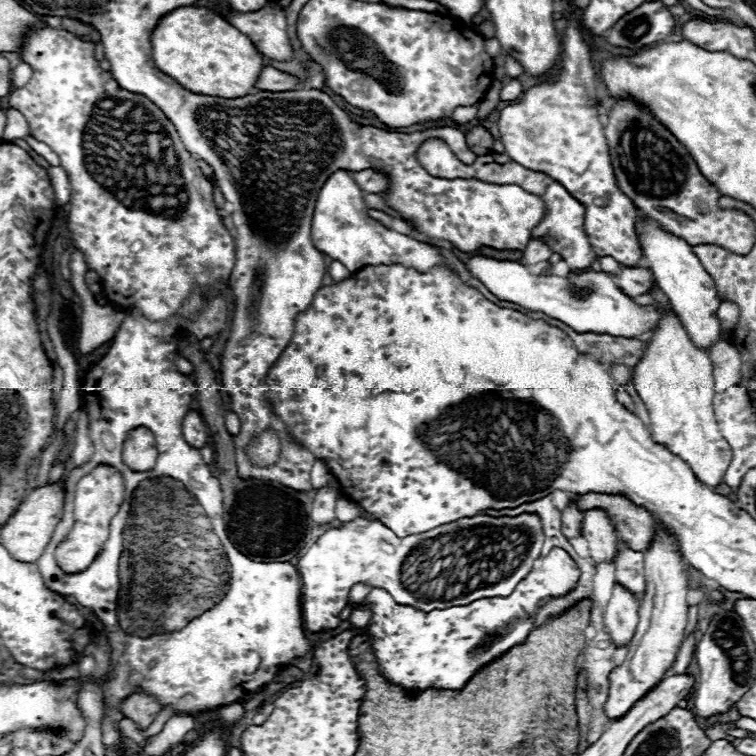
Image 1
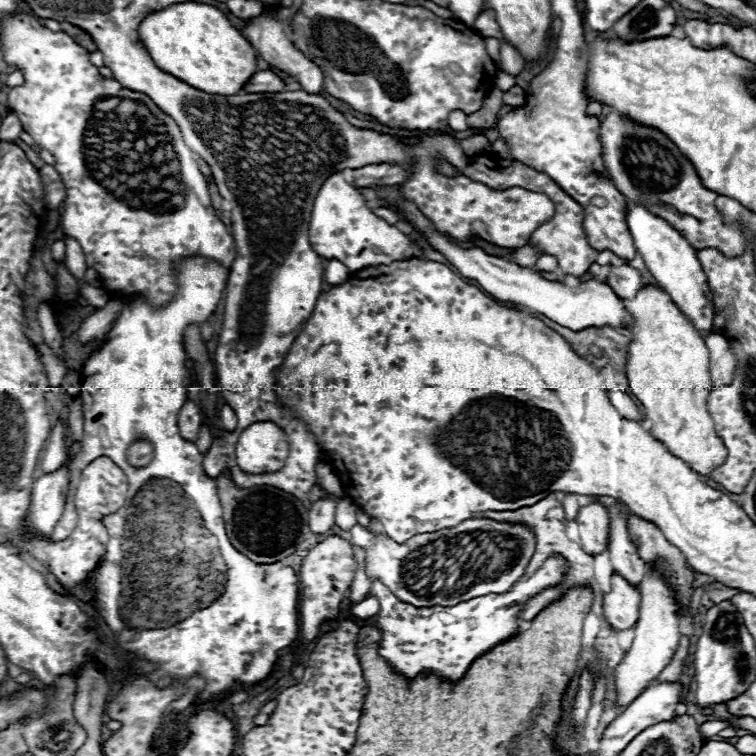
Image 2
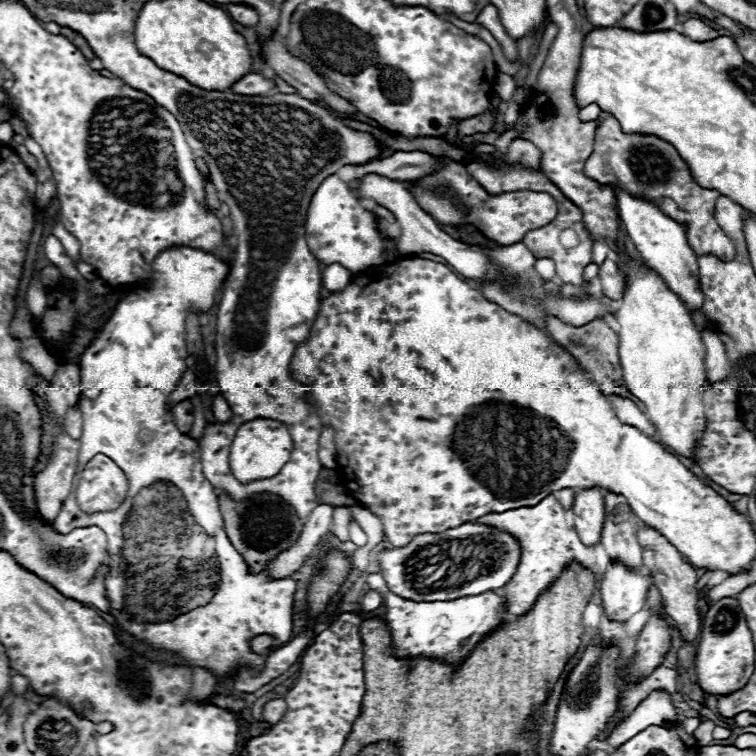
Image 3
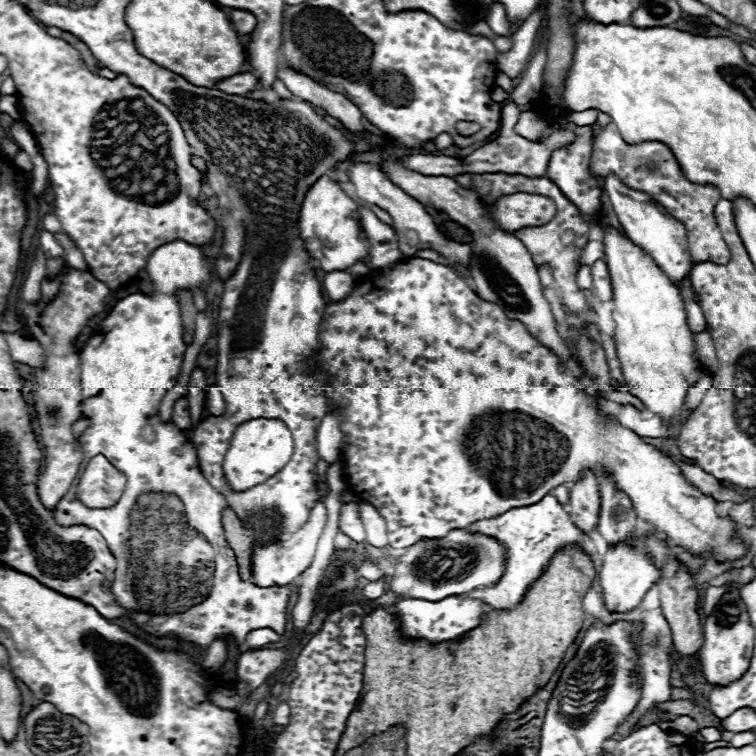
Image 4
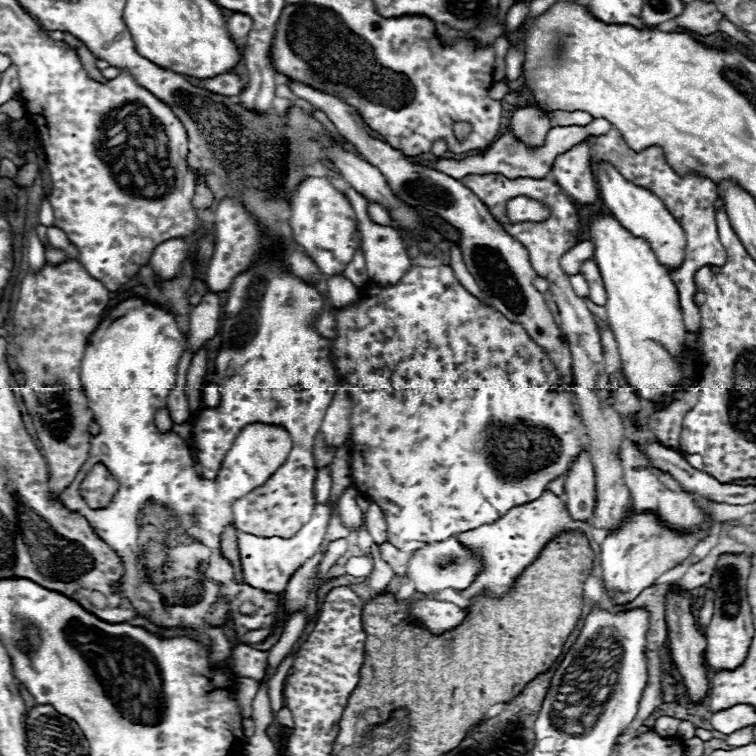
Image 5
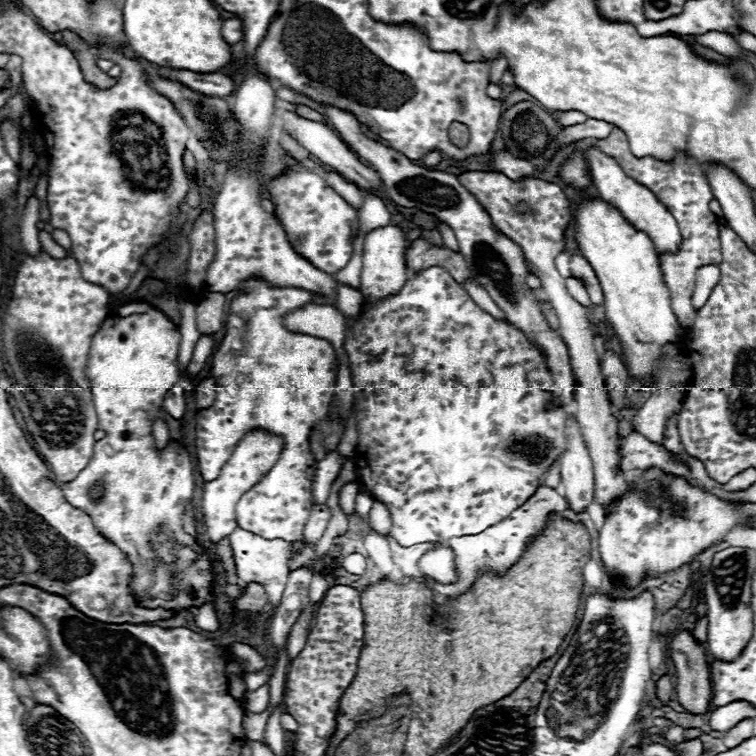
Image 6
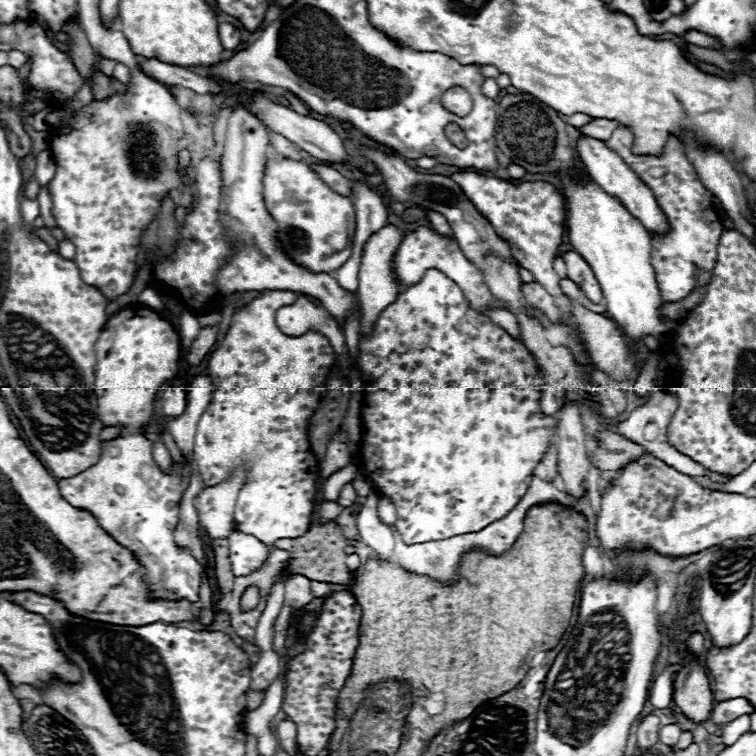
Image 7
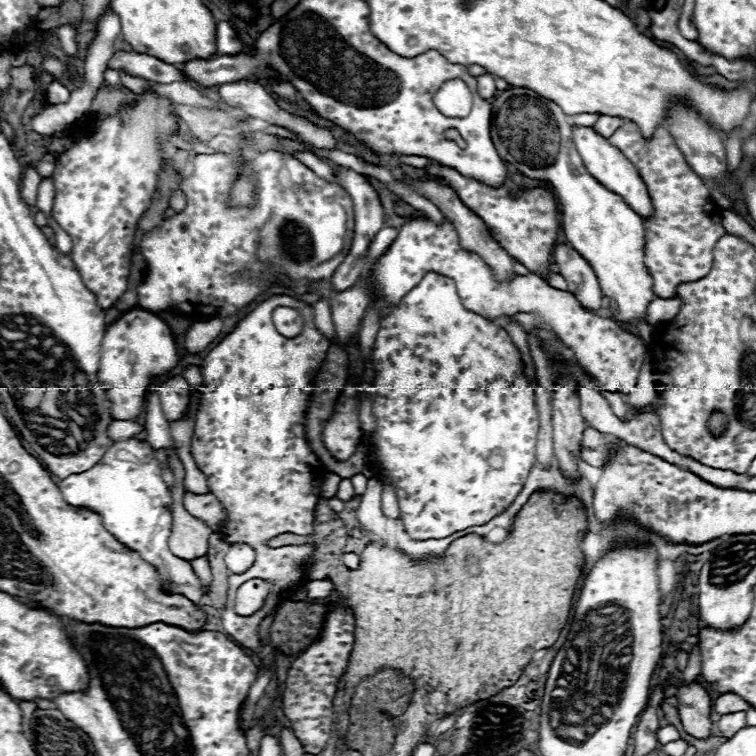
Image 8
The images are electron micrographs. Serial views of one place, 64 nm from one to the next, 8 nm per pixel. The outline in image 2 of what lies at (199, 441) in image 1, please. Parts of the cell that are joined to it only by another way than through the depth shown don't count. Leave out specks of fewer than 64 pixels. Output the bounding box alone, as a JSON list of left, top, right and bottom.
[178,400,202,440]

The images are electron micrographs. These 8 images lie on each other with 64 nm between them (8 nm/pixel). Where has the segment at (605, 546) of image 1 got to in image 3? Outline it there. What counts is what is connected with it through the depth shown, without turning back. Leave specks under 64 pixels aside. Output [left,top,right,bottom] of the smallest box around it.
[574,486,604,544]

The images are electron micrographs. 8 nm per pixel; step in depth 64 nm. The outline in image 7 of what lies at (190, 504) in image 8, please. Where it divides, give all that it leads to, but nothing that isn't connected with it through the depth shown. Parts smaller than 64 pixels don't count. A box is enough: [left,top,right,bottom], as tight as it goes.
[193,474,244,538]

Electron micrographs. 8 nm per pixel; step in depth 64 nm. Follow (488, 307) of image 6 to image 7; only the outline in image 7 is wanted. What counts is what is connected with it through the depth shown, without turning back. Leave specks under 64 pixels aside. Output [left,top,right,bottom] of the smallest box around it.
[490,310,522,340]

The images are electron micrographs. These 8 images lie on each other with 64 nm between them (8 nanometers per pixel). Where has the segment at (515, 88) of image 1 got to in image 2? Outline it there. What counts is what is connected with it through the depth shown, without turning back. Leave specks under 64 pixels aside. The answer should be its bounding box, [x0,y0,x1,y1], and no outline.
[502,86,526,106]

